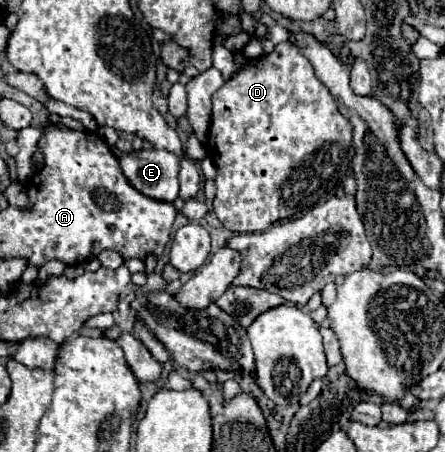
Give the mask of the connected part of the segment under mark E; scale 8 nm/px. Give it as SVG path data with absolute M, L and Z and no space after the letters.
M140 149L118 157L128 183L142 195L172 203L178 197L178 157L166 149Z

